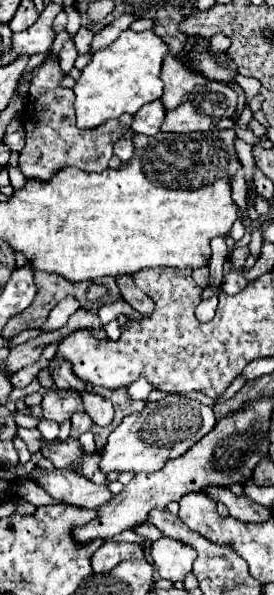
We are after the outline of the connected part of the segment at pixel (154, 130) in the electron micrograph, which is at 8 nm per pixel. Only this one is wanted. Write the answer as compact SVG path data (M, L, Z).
M154 100L150 104L146 104L144 108L140 108L140 112L136 112L134 122L132 122L132 132L134 134L146 134L146 136L154 136L160 132L160 126L164 122L164 106L160 100Z

